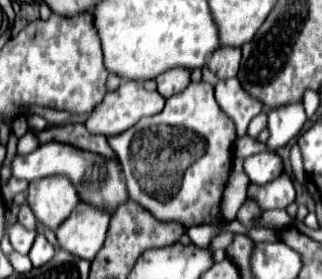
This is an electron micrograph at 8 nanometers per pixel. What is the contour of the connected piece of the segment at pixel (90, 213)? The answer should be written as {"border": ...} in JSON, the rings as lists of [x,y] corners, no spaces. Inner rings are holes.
{"border":[[[81,201],[79,207],[75,207],[75,211],[61,223],[61,227],[57,229],[57,237],[55,231],[51,231],[39,221],[35,229],[37,233],[43,233],[51,245],[55,247],[61,245],[61,249],[91,261],[105,243],[105,235],[111,223],[111,213],[113,211],[105,207],[95,207],[91,203]]]}

